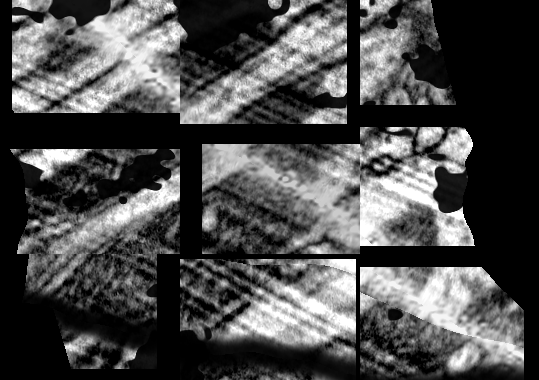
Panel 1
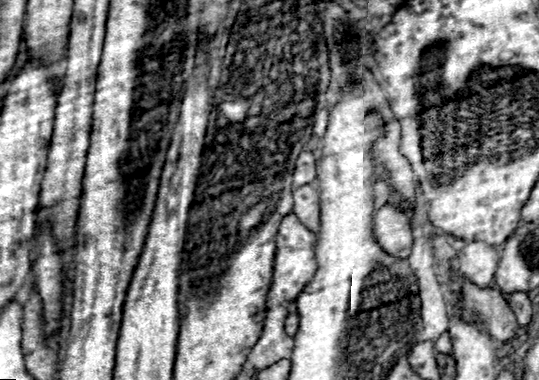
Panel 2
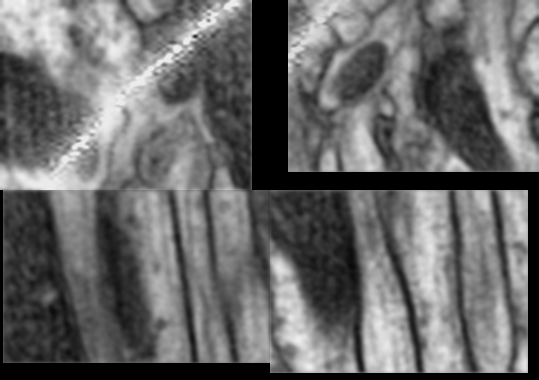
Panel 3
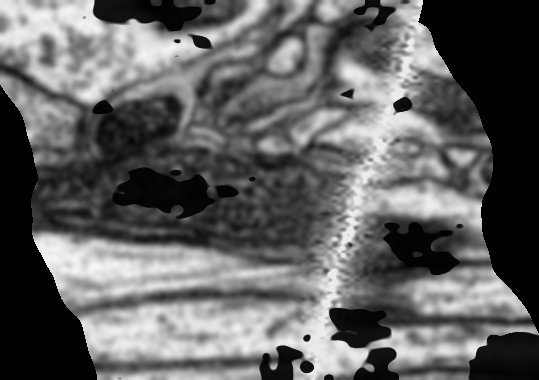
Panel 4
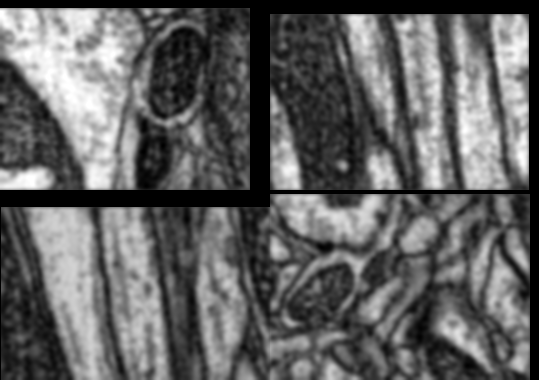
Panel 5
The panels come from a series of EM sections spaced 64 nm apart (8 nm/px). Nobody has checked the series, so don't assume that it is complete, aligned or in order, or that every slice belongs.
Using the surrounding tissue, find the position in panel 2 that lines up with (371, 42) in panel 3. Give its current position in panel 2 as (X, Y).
(461, 277)

